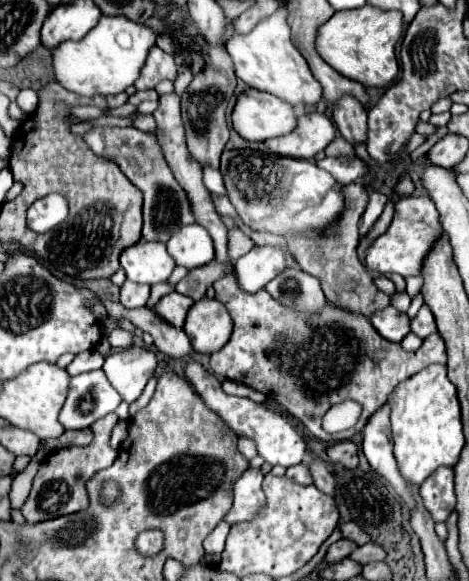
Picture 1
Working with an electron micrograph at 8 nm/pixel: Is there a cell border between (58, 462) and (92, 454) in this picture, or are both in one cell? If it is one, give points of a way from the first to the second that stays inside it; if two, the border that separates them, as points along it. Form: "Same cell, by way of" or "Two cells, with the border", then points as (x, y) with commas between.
Same cell, by way of (79, 452)

